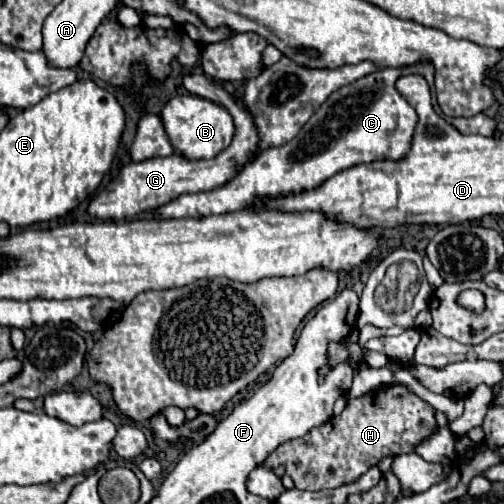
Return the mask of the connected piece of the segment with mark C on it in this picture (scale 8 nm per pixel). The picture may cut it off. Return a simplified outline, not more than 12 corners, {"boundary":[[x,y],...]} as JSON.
{"boundary":[[372,72],[336,90],[296,138],[228,184],[178,196],[156,218],[244,210],[344,168],[402,158],[418,122]]}

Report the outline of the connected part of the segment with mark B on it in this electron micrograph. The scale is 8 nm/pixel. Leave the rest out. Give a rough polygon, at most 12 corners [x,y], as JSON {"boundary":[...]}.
{"boundary":[[194,94],[160,118],[188,160],[218,156],[234,136],[228,110]]}

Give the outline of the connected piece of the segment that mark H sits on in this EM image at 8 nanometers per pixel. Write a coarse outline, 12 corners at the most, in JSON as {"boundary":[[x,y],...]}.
{"boundary":[[402,384],[348,400],[340,416],[280,444],[300,490],[356,480],[414,452],[436,410]]}

